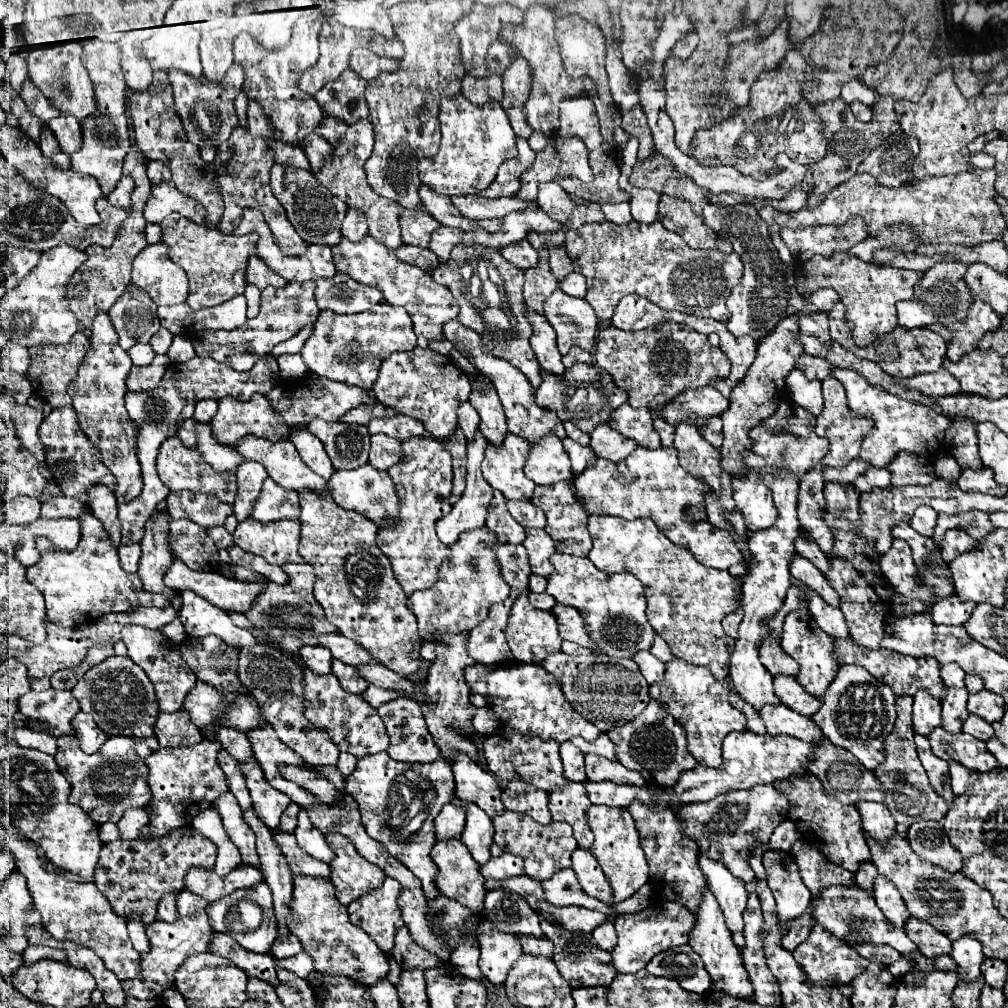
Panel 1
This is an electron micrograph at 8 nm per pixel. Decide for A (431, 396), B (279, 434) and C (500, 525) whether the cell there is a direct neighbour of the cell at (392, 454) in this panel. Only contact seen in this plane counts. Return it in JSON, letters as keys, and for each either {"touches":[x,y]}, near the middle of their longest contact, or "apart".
{"A":"apart","B":"apart","C":"apart"}

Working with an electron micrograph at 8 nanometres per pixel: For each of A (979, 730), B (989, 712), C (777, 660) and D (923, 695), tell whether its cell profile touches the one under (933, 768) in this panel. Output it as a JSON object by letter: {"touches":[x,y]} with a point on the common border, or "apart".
{"A":"apart","B":"apart","C":"apart","D":{"touches":[921,734]}}

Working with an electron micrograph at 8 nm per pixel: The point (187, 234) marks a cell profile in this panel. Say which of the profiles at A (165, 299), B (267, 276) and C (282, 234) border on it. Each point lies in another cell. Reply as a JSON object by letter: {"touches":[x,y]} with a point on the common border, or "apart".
{"A":{"touches":[179,267]},"B":{"touches":[246,269]},"C":{"touches":[224,233]}}

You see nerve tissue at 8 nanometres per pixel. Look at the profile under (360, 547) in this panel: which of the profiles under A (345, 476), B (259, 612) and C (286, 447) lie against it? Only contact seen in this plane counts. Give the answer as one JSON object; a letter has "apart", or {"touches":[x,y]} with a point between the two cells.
{"A":{"touches":[352,510]},"B":{"touches":[317,600]},"C":{"touches":[314,492]}}

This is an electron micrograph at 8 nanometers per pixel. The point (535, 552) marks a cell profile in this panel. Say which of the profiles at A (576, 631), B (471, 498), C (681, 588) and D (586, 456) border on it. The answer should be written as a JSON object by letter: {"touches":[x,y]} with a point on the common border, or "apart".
{"A":"apart","B":"apart","C":"apart","D":"apart"}

